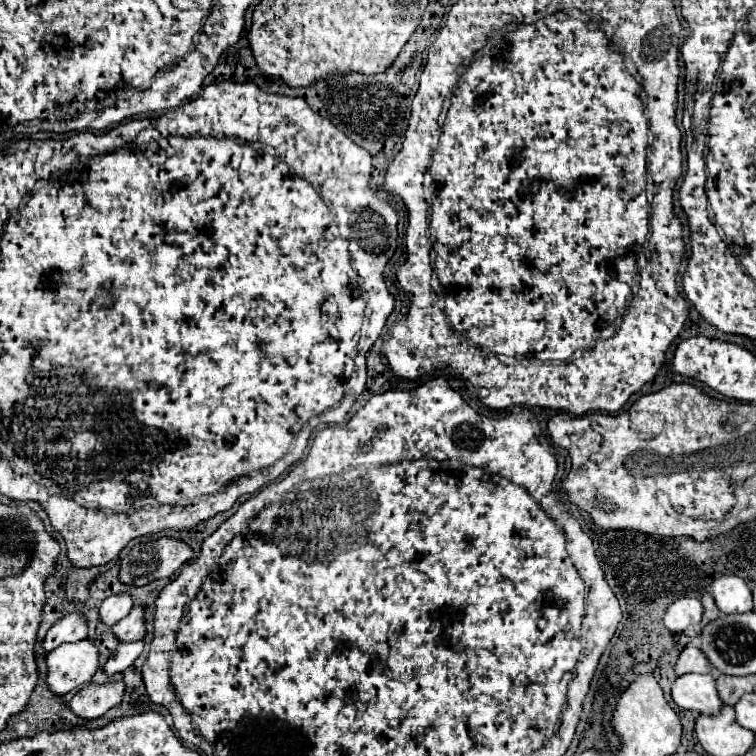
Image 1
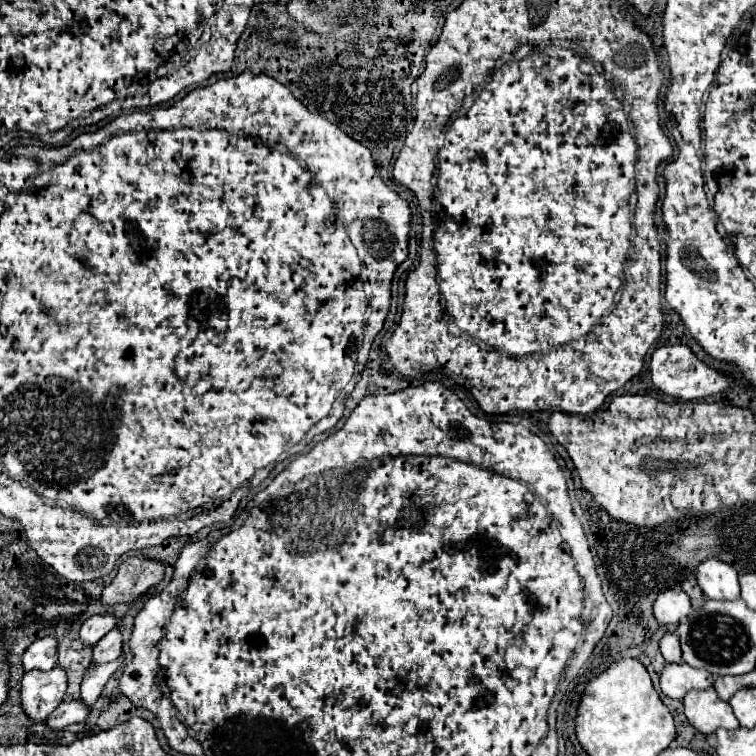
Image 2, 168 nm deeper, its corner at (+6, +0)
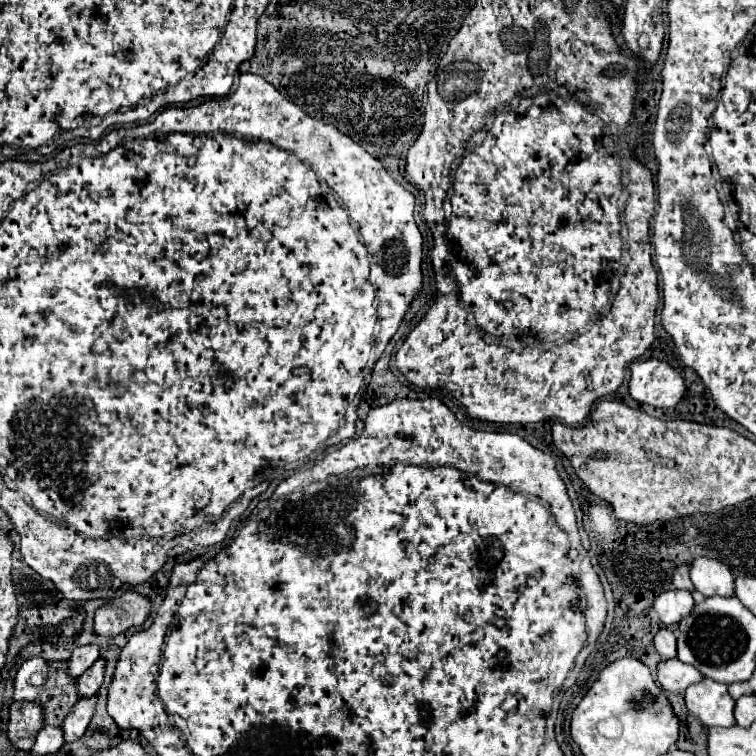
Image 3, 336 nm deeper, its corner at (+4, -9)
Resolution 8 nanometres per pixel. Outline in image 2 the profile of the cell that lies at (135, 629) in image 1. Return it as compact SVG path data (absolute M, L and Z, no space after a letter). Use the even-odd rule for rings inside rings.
M115 627L101 641L97 641L97 645L93 649L93 661L107 663L107 661L117 659L121 653L123 653L123 639L121 639L119 627Z

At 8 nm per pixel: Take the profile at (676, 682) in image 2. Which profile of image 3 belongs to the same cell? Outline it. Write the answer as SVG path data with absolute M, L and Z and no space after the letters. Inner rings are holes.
M677 658L661 660L657 664L657 676L659 676L661 688L667 690L667 692L673 692L673 694L685 692L687 686L697 684L703 678L701 672L695 666L683 664Z

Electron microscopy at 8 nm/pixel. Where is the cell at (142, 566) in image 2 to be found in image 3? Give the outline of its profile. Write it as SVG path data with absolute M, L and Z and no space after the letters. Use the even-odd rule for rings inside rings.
M125 592L95 612L93 632L115 638L129 628L139 628L149 618L151 602L137 592Z

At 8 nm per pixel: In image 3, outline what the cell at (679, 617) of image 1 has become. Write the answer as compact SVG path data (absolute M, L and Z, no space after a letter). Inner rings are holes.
M665 590L655 598L653 608L665 626L673 626L691 612L693 604L695 602L689 590Z

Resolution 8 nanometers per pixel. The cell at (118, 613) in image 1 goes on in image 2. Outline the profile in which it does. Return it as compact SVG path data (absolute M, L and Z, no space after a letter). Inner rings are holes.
M103 613L103 615L93 615L85 619L81 625L81 639L85 645L95 645L105 633L109 633L117 625L117 617L113 613Z

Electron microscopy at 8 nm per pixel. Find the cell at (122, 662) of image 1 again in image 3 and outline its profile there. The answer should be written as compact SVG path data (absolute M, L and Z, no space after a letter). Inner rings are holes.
M95 696L93 698L81 698L71 712L67 714L67 718L63 720L63 736L65 742L75 742L83 736L83 732L87 730L91 718L95 712Z

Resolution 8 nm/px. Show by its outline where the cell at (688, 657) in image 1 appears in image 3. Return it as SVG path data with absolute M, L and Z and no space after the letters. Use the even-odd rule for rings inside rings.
M661 628L655 634L655 648L661 658L675 658L677 656L677 638L669 628Z

